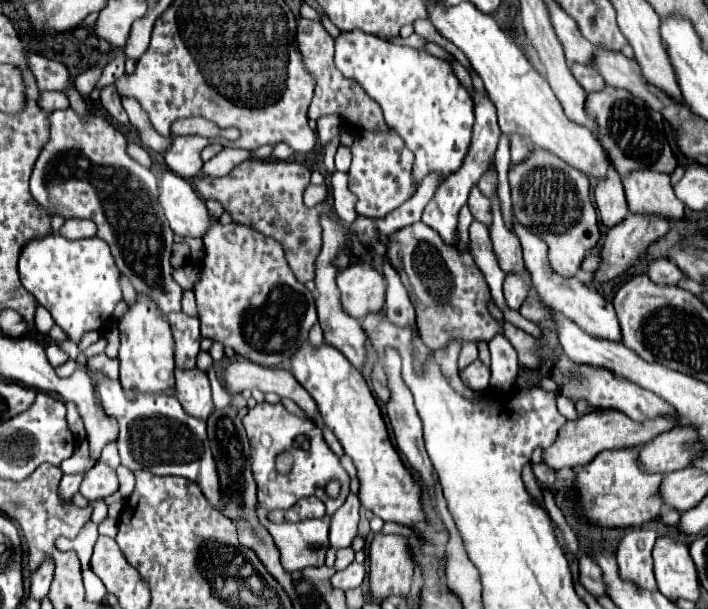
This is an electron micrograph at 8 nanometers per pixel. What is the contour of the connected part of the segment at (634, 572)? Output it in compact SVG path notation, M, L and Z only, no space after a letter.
M631 529L617 545L617 563L623 579L633 581L639 587L657 589L653 575L653 545L657 533L653 529Z

